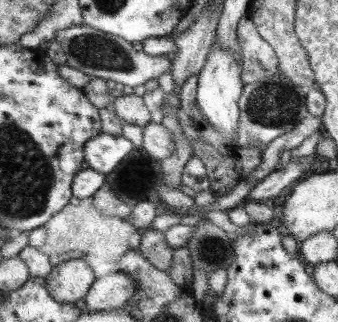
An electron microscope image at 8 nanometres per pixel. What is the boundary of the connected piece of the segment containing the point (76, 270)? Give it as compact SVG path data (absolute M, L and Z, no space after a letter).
M68 256L52 267L45 280L49 295L57 303L75 305L87 295L96 277L93 268L83 258Z

